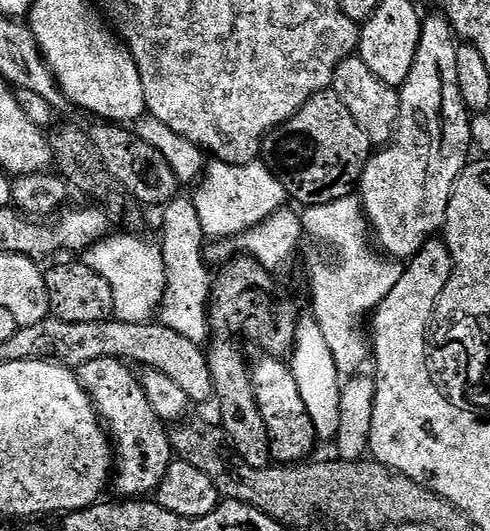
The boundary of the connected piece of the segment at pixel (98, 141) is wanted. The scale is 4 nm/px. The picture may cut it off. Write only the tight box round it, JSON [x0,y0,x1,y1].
[90,122,178,206]

